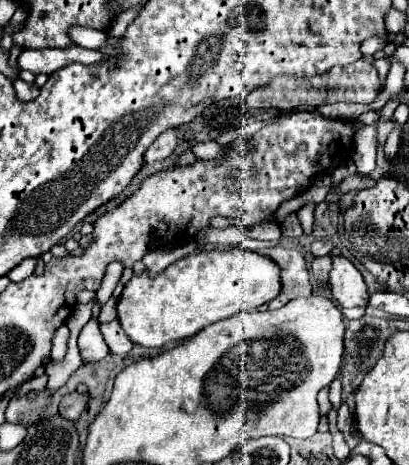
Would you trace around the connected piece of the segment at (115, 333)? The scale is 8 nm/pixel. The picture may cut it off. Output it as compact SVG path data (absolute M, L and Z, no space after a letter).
M117 319L111 321L111 323L101 323L99 329L101 329L101 333L103 333L103 337L105 337L111 353L127 355L127 353L131 351L133 343L131 343L131 339L127 337L127 333L121 329L121 323L119 323Z

